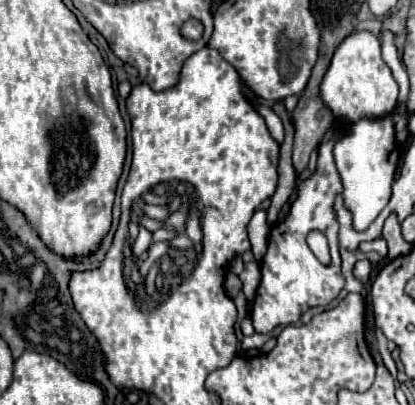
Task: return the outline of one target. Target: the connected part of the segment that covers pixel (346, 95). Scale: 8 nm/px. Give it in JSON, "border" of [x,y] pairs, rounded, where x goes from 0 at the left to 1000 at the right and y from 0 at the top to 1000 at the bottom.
{"border":[[[855,77],[822,101],[773,205],[773,240],[807,294],[841,304],[870,289],[918,289],[942,279],[957,254],[957,230],[961,220],[942,170],[918,141],[918,101],[894,77]]]}

